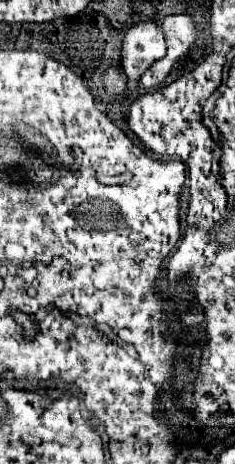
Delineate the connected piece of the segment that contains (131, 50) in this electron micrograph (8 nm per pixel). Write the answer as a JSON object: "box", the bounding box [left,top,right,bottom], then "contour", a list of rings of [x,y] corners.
{"box":[122,22,166,82],"contour":[[[140,22],[130,28],[122,42],[122,68],[130,82],[138,82],[148,66],[166,54],[164,34],[154,22]]]}

